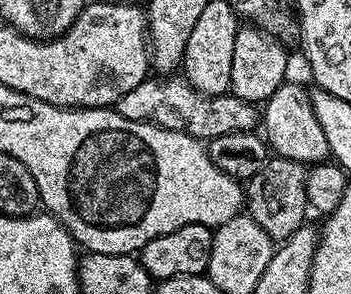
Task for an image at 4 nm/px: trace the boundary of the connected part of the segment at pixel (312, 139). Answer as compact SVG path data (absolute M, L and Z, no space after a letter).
M280 84L278 91L274 91L274 95L270 95L270 99L263 102L262 133L269 150L275 156L294 159L305 167L329 160L330 143L326 139L326 131L322 131L322 123L318 123L318 115L314 115L309 90L304 90L300 85Z

